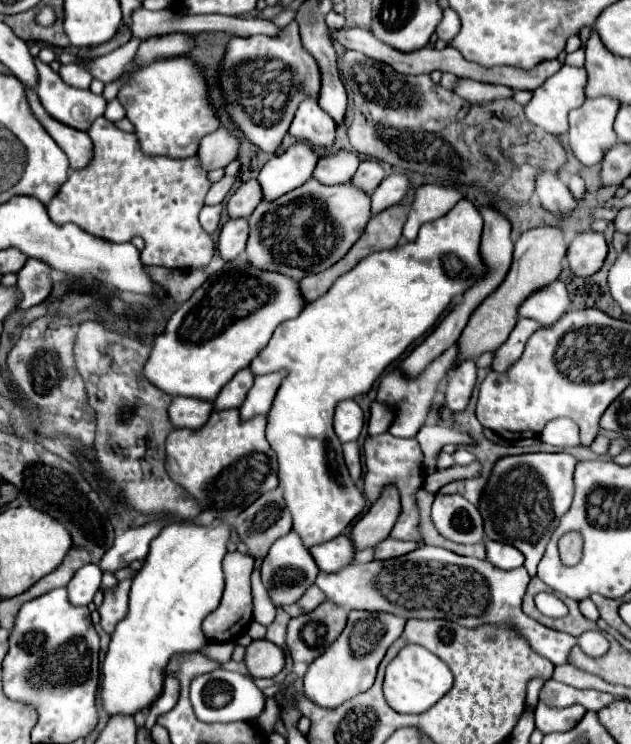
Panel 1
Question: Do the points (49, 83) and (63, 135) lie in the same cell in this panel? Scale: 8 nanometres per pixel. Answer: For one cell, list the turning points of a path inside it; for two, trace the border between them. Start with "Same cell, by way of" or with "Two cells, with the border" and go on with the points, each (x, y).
Two cells, with the border (35, 88), (42, 106), (52, 118), (67, 124), (69, 127), (76, 128), (76, 130), (87, 131)

